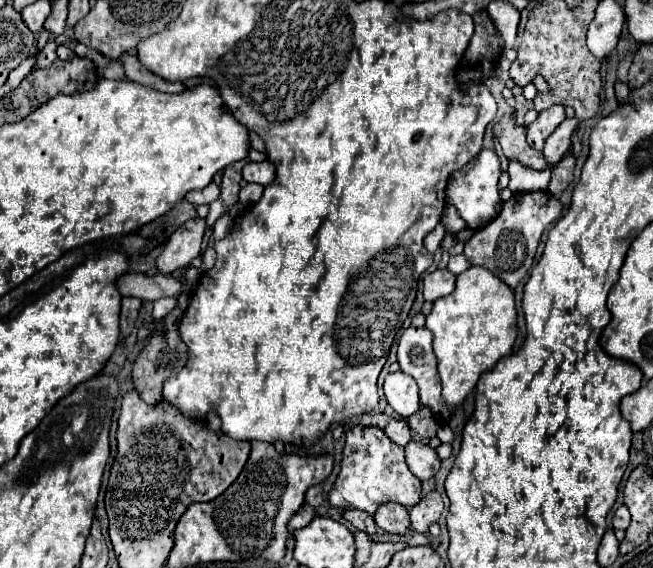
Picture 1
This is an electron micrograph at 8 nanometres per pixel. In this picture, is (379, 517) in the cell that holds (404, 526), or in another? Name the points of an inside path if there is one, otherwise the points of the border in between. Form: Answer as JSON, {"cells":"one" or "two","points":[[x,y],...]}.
{"cells":"one","points":[[391,527]]}

